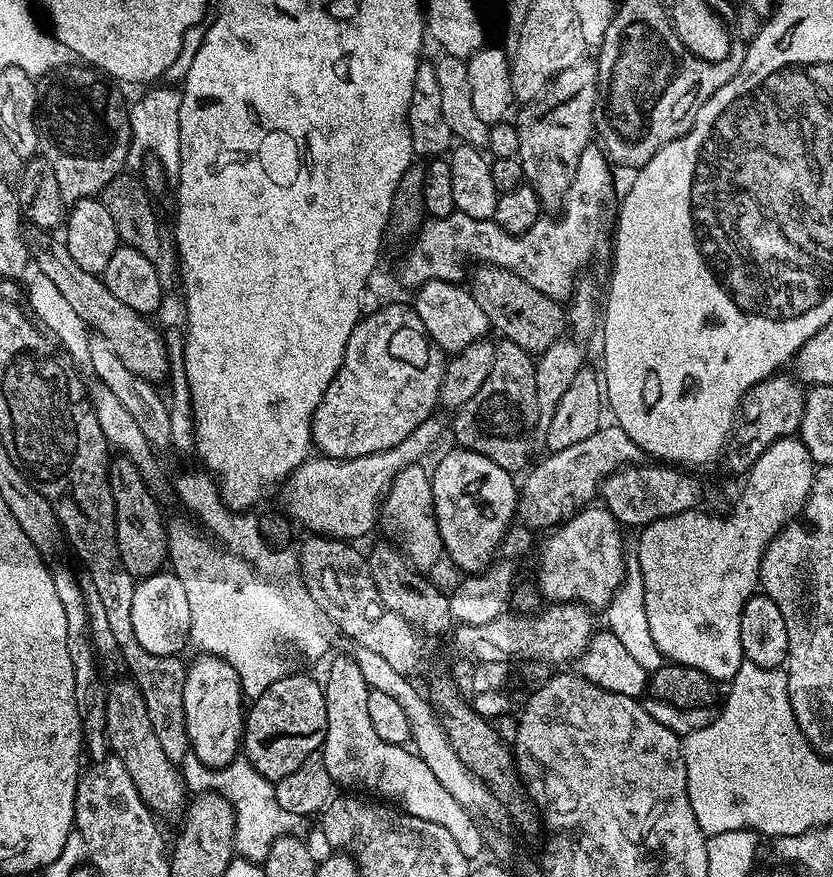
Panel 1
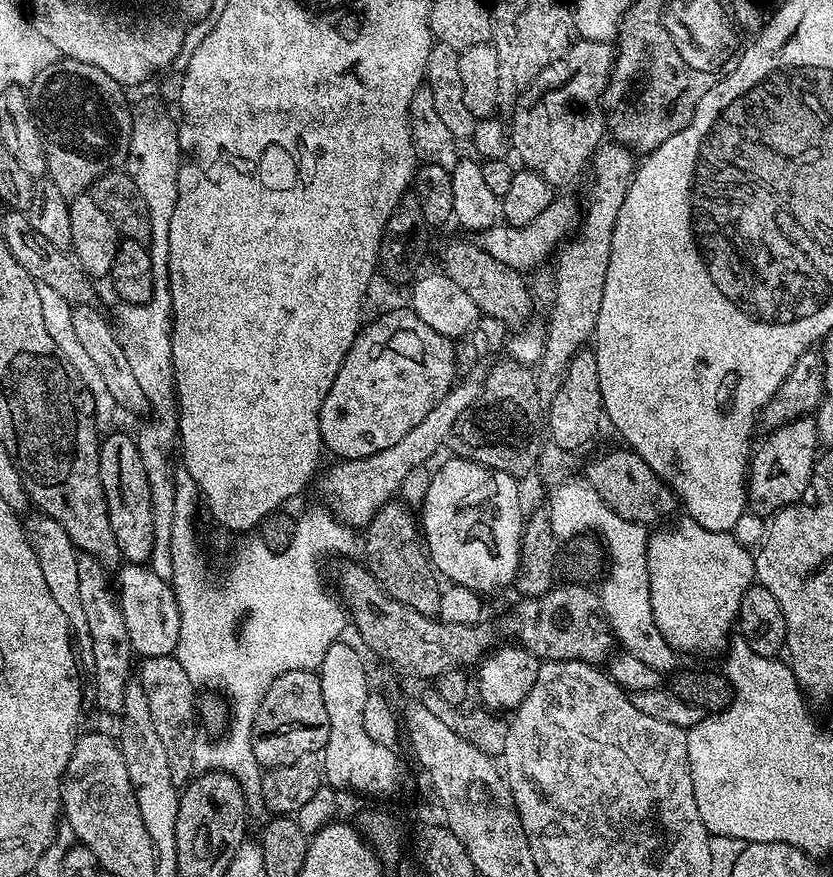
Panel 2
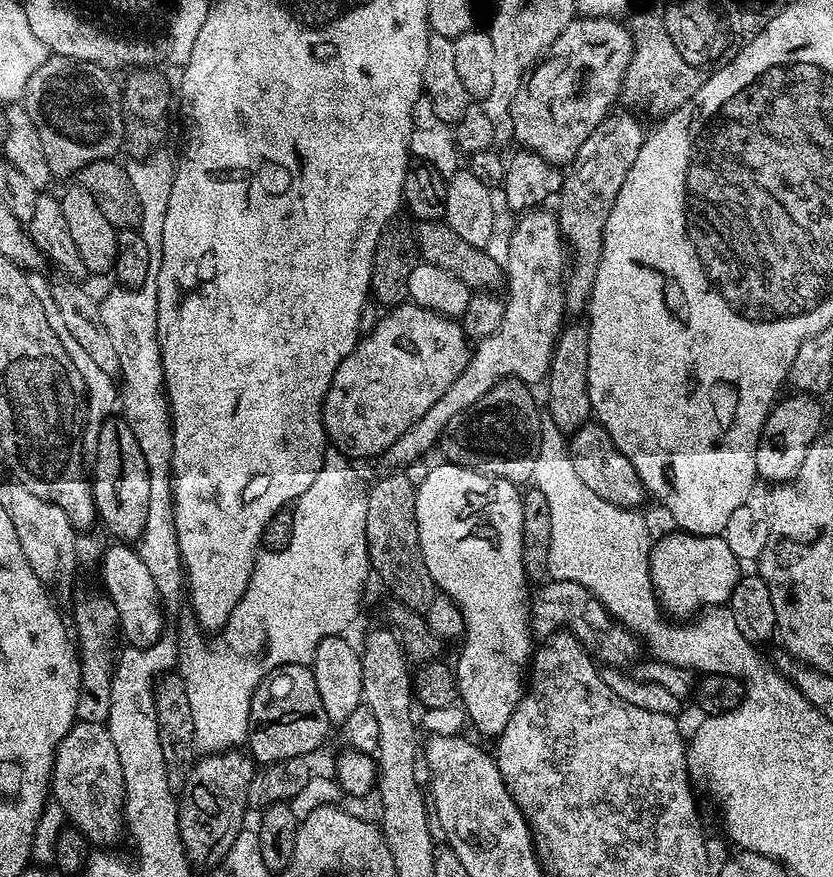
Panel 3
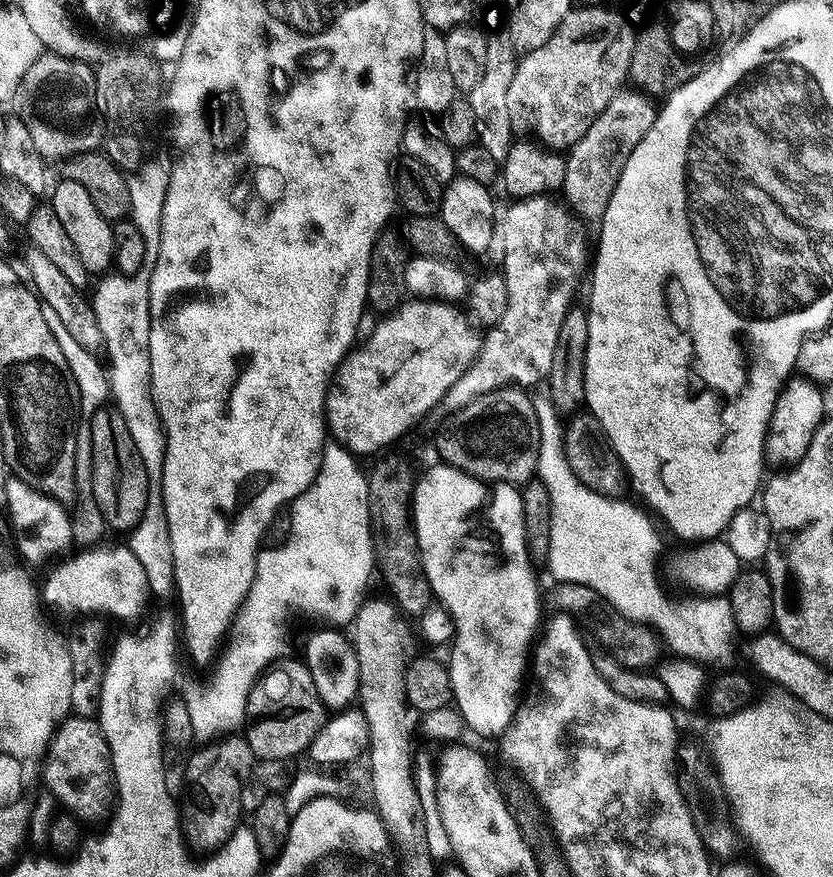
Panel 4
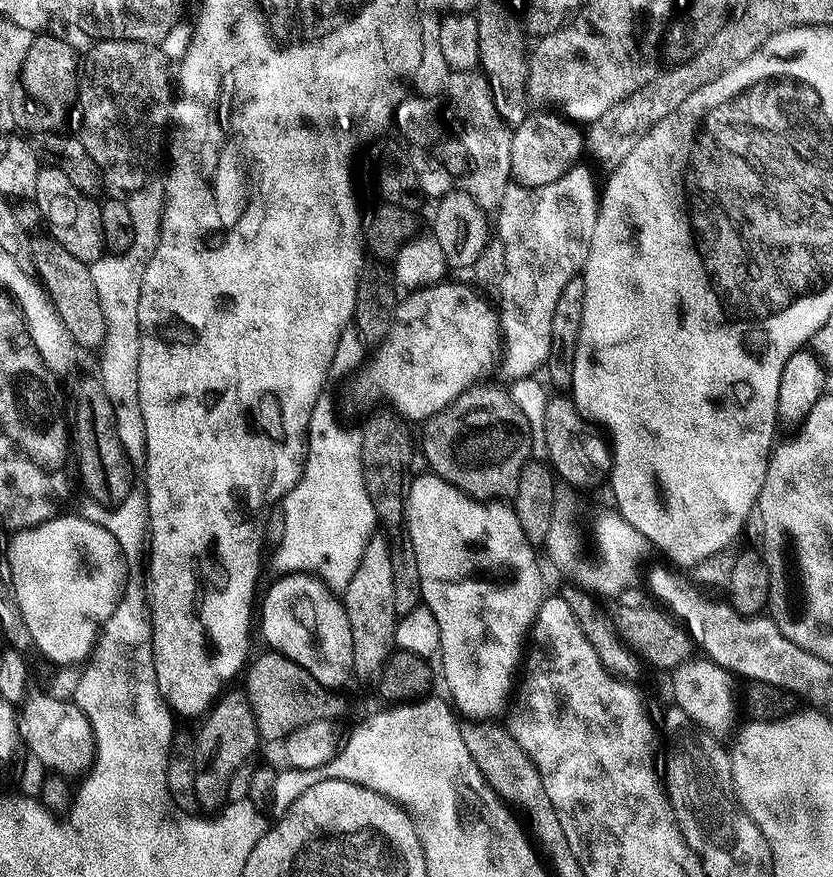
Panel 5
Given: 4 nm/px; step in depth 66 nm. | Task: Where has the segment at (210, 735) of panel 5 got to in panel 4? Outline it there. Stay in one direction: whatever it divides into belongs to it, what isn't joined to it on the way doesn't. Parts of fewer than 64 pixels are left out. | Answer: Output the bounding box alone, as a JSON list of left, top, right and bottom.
[186,734,258,850]

